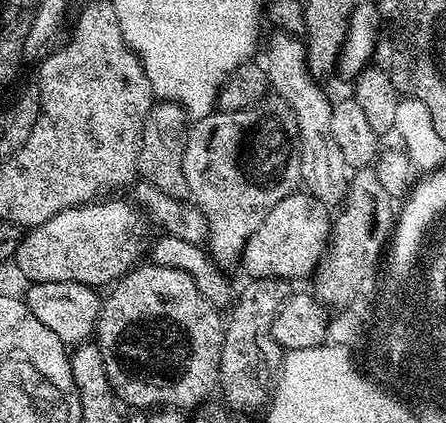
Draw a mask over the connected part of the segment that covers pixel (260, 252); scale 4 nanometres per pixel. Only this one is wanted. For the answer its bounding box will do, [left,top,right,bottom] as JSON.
[242,191,333,279]

